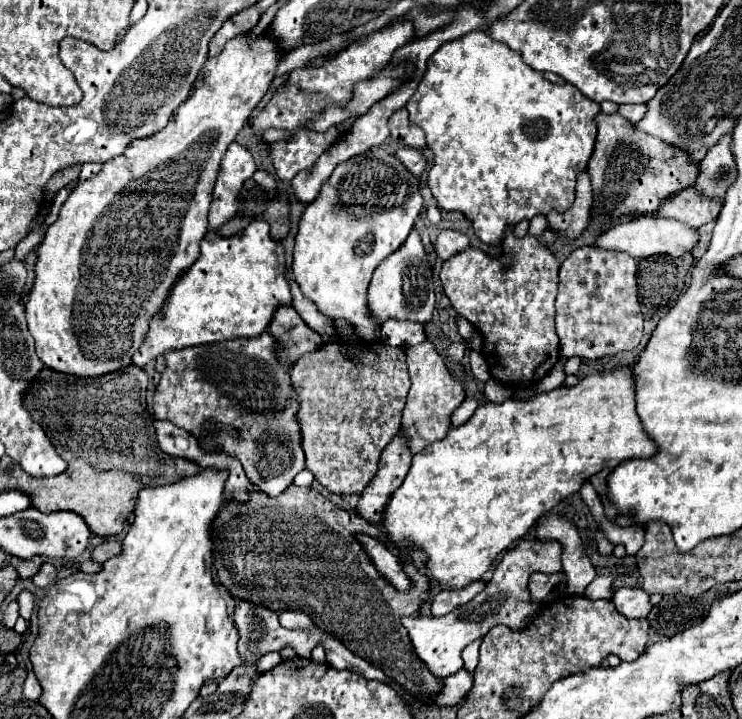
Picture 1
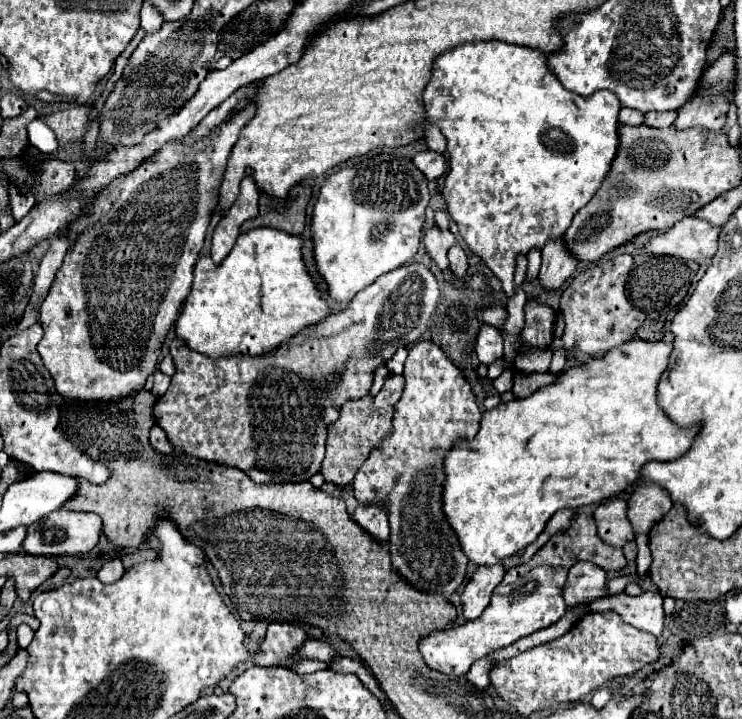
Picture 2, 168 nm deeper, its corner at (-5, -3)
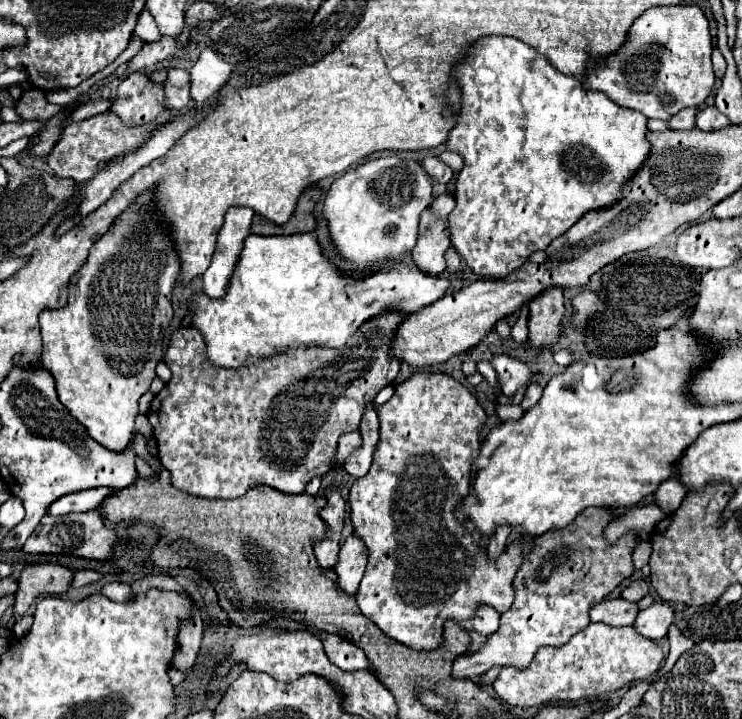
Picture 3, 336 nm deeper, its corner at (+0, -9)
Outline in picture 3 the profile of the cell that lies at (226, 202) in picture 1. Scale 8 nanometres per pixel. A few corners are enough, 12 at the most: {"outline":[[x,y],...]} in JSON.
{"outline":[[229,208],[203,294],[223,298],[251,234],[251,208]]}

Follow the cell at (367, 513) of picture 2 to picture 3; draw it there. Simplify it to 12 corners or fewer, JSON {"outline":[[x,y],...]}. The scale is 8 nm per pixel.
{"outline":[[355,536],[341,546],[337,584],[355,594],[367,564],[367,548]]}

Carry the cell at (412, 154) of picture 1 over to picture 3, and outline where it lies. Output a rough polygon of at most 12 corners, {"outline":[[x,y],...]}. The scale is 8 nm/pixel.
{"outline":[[425,158],[425,172],[439,180],[449,182],[453,170],[439,158]]}

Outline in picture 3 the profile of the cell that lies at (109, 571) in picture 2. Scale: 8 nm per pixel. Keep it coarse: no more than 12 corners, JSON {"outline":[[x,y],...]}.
{"outline":[[105,584],[103,592],[109,600],[127,602],[133,596],[127,584]]}

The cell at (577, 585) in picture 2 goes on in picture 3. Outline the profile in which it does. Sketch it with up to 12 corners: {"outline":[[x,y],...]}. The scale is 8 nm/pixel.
{"outline":[[623,598],[593,606],[591,622],[633,626],[637,604]]}

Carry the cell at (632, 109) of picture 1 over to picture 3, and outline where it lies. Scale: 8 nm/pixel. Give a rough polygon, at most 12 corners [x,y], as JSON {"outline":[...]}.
{"outline":[[685,108],[669,120],[673,130],[695,128],[697,110]]}

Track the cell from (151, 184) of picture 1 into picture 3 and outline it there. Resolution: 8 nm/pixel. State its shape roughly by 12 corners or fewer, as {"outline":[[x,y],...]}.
{"outline":[[147,194],[39,316],[59,400],[123,452],[181,262]]}

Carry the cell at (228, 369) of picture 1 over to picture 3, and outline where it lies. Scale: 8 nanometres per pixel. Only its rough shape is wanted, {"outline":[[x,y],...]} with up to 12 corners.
{"outline":[[405,314],[341,350],[213,366],[193,326],[147,412],[173,486],[305,492],[395,382]]}

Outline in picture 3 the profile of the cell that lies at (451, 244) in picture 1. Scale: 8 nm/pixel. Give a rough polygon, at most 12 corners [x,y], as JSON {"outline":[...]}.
{"outline":[[431,208],[421,212],[413,262],[429,272],[445,270],[449,222]]}

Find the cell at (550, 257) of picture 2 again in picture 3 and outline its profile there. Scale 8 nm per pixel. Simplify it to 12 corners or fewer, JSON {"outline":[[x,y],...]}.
{"outline":[[561,288],[529,302],[533,350],[561,338],[565,304]]}

